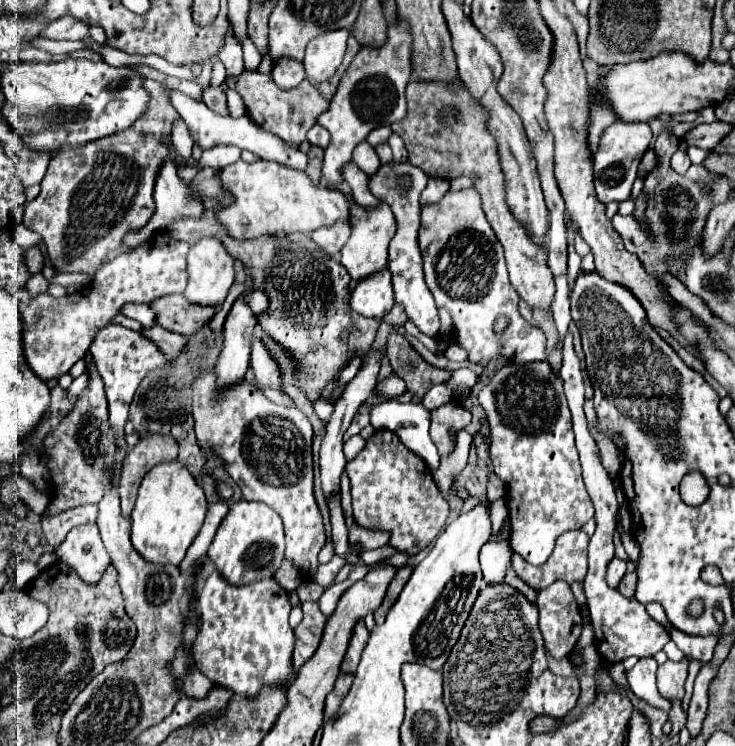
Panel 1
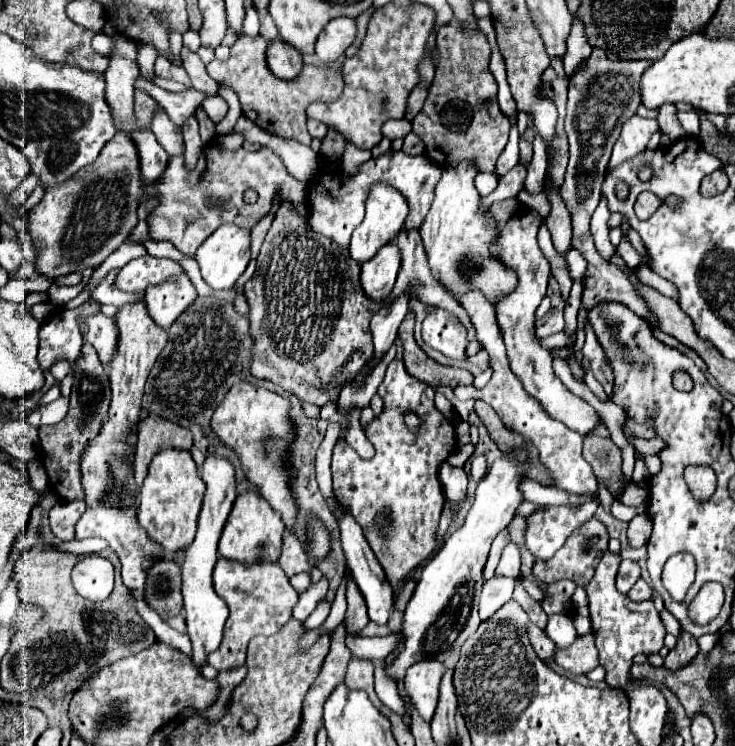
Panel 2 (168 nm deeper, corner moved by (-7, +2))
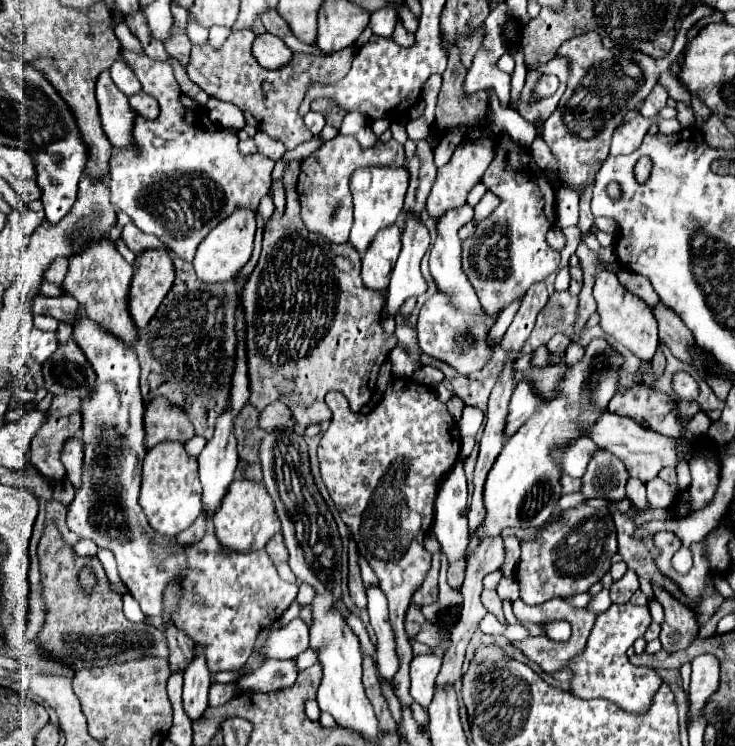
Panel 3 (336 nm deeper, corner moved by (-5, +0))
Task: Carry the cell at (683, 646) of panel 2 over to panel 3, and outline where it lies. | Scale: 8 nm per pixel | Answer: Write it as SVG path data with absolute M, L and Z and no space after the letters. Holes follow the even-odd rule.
M654 588L656 600L664 608L664 622L660 632L660 642L666 652L684 650L684 646L690 646L698 636L698 624L692 608L686 604L674 600L668 592L662 588Z

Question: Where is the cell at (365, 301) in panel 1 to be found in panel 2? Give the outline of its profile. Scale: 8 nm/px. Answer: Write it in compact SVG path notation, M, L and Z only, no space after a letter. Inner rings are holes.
M384 244L384 248L380 248L374 258L370 258L368 262L362 264L360 282L362 282L366 296L370 296L372 300L378 300L378 302L388 298L388 294L394 288L398 270L400 270L398 246Z

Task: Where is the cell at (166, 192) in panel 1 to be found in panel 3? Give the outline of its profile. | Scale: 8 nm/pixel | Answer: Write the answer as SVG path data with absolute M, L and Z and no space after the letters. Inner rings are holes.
M110 74L100 76L96 82L96 100L100 106L102 128L112 146L132 150L132 122L134 112L120 88L112 82Z

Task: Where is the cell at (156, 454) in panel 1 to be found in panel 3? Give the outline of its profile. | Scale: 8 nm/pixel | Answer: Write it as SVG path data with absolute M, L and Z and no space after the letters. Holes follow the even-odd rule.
M154 398L146 406L144 414L146 426L146 450L154 448L160 442L176 440L186 444L194 436L194 426L188 422L186 414L166 398Z

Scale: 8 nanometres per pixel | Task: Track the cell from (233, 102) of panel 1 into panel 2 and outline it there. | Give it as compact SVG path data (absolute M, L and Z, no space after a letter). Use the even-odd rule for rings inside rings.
M219 95L204 100L202 102L202 108L215 124L220 122L228 112L227 102Z

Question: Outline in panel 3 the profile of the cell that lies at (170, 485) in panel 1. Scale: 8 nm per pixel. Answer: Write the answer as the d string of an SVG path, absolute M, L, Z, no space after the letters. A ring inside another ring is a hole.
M180 442L158 444L146 454L142 466L142 490L138 502L150 526L156 532L160 532L162 536L176 538L180 532L190 528L202 512L200 494L202 494L202 486L198 480L196 458L188 456Z

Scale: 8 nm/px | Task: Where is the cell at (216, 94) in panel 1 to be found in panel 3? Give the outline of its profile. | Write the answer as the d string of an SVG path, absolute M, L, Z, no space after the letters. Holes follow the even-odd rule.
M176 26L172 28L172 34L168 40L164 40L164 48L166 52L176 58L184 68L188 66L190 62L190 50L192 50L192 44L188 40L188 36L184 32L180 32Z

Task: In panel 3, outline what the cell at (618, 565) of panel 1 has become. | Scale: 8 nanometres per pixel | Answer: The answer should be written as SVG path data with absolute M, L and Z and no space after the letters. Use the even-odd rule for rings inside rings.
M626 570L626 574L616 580L610 588L610 598L614 604L626 604L630 600L630 596L640 588L638 584L638 574L634 570Z

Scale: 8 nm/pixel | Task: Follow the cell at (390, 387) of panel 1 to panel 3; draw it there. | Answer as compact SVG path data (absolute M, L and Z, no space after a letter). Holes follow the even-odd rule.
M390 376L388 388L384 392L384 398L380 404L368 412L352 412L348 406L348 400L340 392L330 392L326 396L326 404L332 410L332 422L326 434L320 440L318 446L318 462L322 480L328 488L328 494L332 496L342 520L350 526L352 536L356 538L356 544L362 552L362 556L368 560L370 568L380 580L380 588L384 590L388 598L390 608L390 624L396 636L396 654L400 658L400 670L396 672L396 678L392 678L394 694L398 696L402 706L408 706L412 710L412 716L424 730L428 728L428 712L422 706L416 706L412 702L412 696L408 694L410 678L408 668L412 662L412 646L404 632L404 614L410 604L412 594L422 584L426 572L430 570L430 552L424 548L424 536L434 520L434 498L438 492L438 482L448 470L456 464L460 456L460 432L454 418L448 414L446 404L436 400L436 392L432 388L426 388L420 382L414 382L412 378L396 378Z

